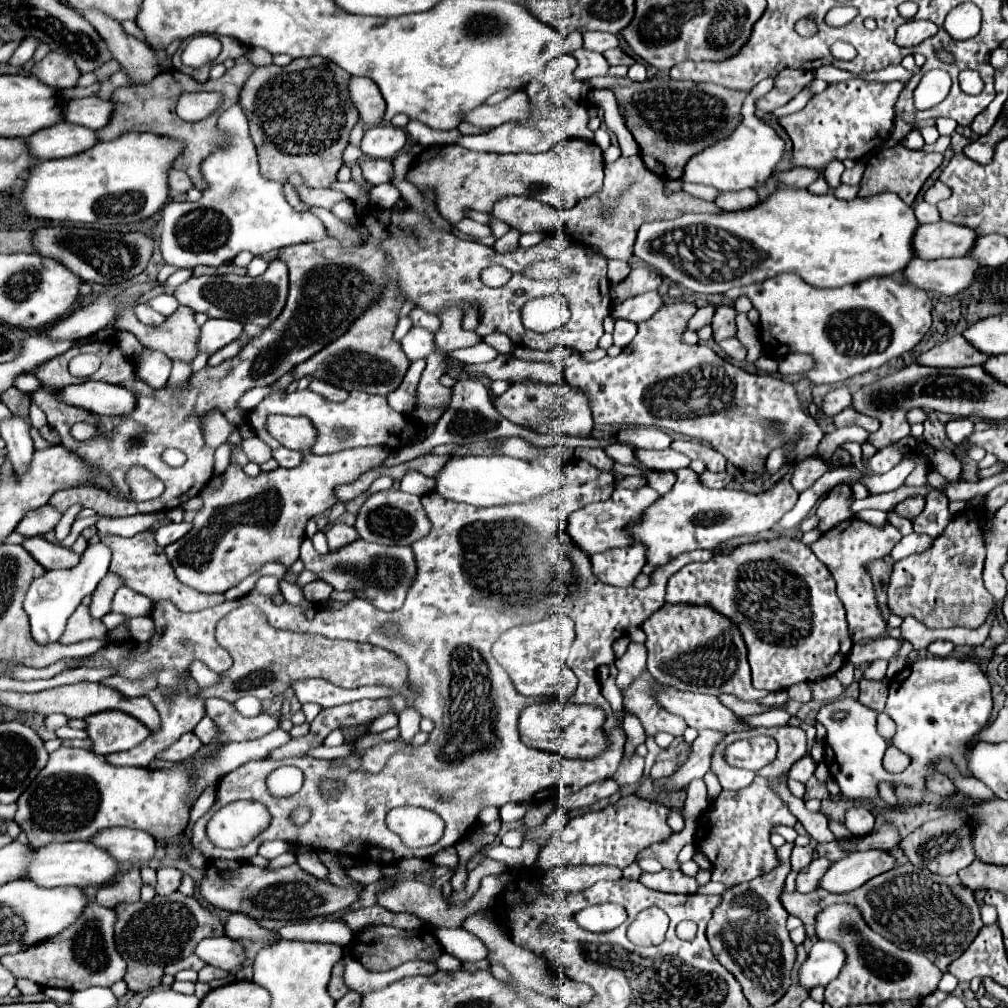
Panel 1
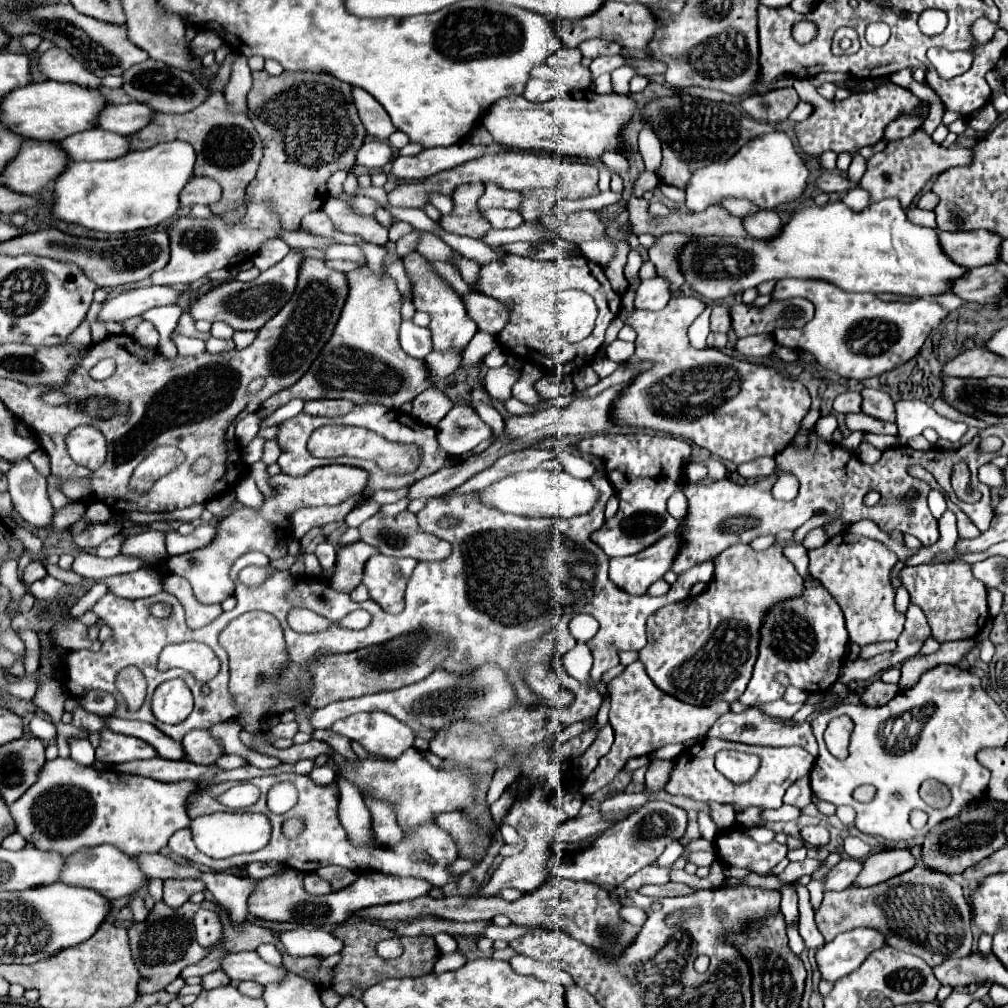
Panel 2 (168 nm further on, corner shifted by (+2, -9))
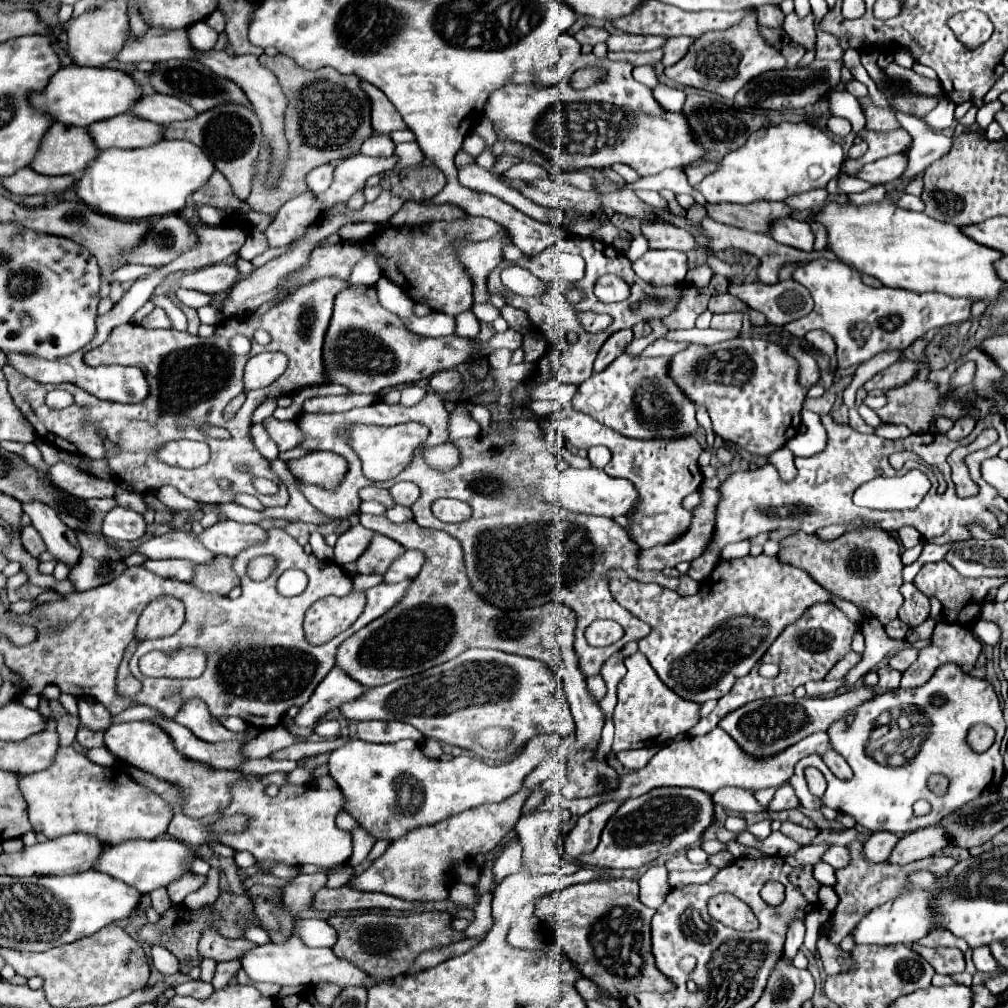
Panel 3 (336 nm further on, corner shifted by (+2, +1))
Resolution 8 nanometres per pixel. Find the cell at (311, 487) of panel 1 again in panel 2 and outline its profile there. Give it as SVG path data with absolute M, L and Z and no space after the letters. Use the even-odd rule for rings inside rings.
M324 465L312 469L304 477L290 477L278 473L270 477L268 483L272 485L274 495L264 495L264 503L260 509L250 509L244 505L232 509L226 517L222 517L214 525L216 537L210 545L184 555L174 555L166 561L166 567L172 573L184 577L192 585L192 591L200 603L222 603L224 599L234 595L234 581L230 579L230 567L240 555L248 551L260 551L270 561L284 557L288 553L288 543L294 537L290 521L294 511L316 505L340 505L350 497L360 495L368 485L368 471L350 465Z

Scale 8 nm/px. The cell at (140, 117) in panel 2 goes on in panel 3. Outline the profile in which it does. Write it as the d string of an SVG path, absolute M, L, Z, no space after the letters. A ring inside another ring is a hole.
M162 93L142 97L132 107L132 113L136 113L138 117L144 117L148 121L160 123L160 125L166 125L172 121L186 121L186 119L192 119L198 115L198 111L192 109L188 103L180 101L178 97L162 95Z

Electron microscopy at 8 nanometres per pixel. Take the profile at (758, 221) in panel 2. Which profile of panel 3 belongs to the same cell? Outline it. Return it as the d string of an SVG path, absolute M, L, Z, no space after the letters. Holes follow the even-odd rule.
M784 217L780 221L776 221L776 225L772 225L772 233L770 233L778 243L790 245L794 249L812 253L814 251L814 233L810 229L808 223L796 221L792 217Z

